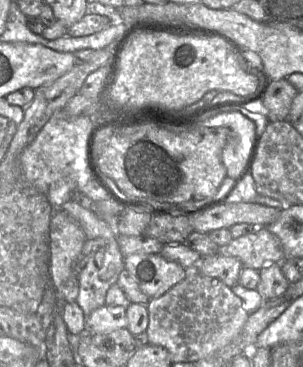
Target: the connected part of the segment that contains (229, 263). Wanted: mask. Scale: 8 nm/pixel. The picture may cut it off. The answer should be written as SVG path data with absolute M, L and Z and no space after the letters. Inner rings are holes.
M218 253L201 260L198 270L207 277L220 280L229 287L238 284L243 263L236 257Z

